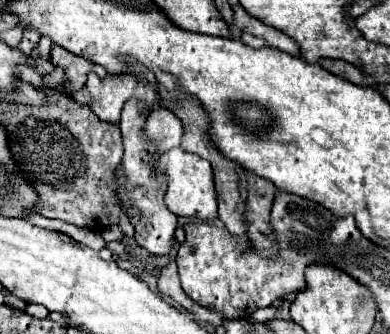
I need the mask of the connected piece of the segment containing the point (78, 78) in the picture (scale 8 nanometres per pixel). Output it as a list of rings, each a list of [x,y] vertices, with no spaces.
[[[57,44],[51,46],[51,62],[55,66],[59,66],[59,68],[65,70],[65,74],[69,78],[69,82],[65,84],[65,90],[67,92],[81,90],[85,86],[85,82],[87,82],[87,74],[89,72],[95,72],[99,78],[105,78],[105,74],[107,74],[107,70],[103,66],[97,66],[93,62],[87,62],[85,58],[75,56],[75,54],[67,52],[65,48],[61,48]]]

